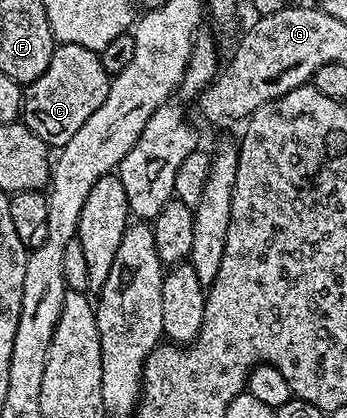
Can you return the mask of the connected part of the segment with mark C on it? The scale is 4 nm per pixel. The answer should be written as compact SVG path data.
M56 44L53 59L49 59L49 67L45 67L45 75L23 89L22 124L49 147L62 147L73 139L73 135L77 135L85 119L89 119L89 115L93 115L93 111L105 103L110 86L111 77L105 67L101 67L96 50Z

